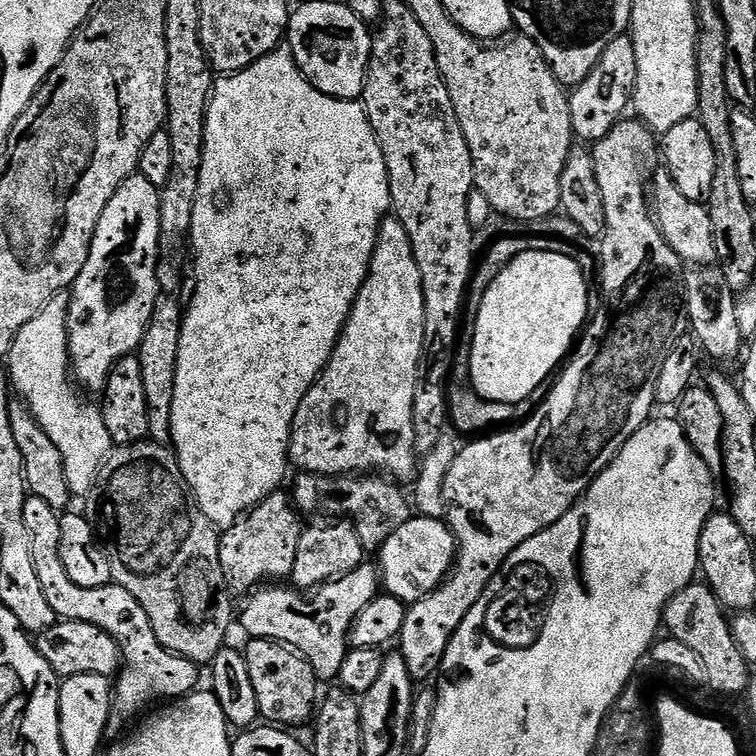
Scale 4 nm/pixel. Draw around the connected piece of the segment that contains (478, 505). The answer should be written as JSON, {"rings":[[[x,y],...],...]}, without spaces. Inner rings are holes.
{"rings":[[[629,118],[621,119],[619,125],[612,128],[606,138],[595,141],[594,144],[594,148],[596,148],[596,150],[594,149],[594,157],[596,161],[598,185],[601,186],[602,198],[605,200],[605,230],[602,235],[602,243],[604,242],[604,305],[601,306],[600,313],[596,316],[596,321],[594,321],[594,316],[591,323],[583,329],[582,335],[579,337],[570,359],[563,365],[562,371],[559,373],[559,376],[561,375],[560,381],[553,386],[552,393],[548,396],[548,401],[546,401],[525,424],[520,424],[517,428],[510,429],[509,432],[496,430],[491,434],[485,435],[483,438],[473,439],[476,441],[474,441],[469,448],[461,447],[457,456],[454,458],[452,472],[446,474],[444,503],[446,505],[446,516],[450,521],[452,533],[458,538],[458,567],[436,591],[430,592],[427,596],[417,599],[415,603],[408,608],[402,633],[402,641],[404,640],[402,655],[406,666],[412,671],[413,681],[420,682],[420,680],[427,678],[428,672],[433,671],[432,673],[435,673],[437,671],[440,661],[444,659],[444,647],[452,640],[452,633],[458,630],[462,618],[466,618],[468,608],[474,606],[474,602],[478,598],[482,598],[486,586],[490,586],[492,577],[498,574],[501,563],[507,561],[509,552],[514,551],[517,544],[526,542],[534,534],[538,534],[540,529],[548,528],[554,521],[561,520],[564,514],[572,509],[572,505],[588,491],[589,483],[595,480],[597,475],[603,472],[607,465],[611,464],[613,456],[619,454],[622,446],[626,446],[628,439],[644,425],[646,418],[653,415],[652,408],[654,409],[654,393],[658,386],[660,362],[666,358],[670,347],[670,339],[668,340],[668,336],[673,335],[672,337],[675,337],[677,335],[675,332],[676,288],[678,292],[678,272],[676,276],[676,264],[678,265],[678,258],[674,254],[674,250],[668,248],[668,243],[660,239],[660,228],[654,222],[652,209],[646,206],[646,180],[644,184],[644,176],[649,175],[648,177],[651,177],[654,169],[657,167],[655,164],[658,164],[658,148],[657,145],[656,148],[652,145],[654,133],[651,128],[645,126],[639,119],[628,119]]]}

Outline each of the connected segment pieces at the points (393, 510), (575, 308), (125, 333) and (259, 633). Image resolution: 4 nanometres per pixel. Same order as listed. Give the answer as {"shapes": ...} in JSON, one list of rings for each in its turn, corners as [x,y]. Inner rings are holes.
{"shapes":[[[[300,472],[297,477],[296,485],[290,488],[297,509],[304,514],[325,512],[325,517],[343,518],[352,525],[365,550],[379,550],[386,538],[414,515],[409,497],[407,500],[400,489],[403,487],[380,474],[320,476],[317,472]]],[[[539,250],[518,254],[494,278],[476,315],[476,333],[468,359],[471,388],[501,406],[530,399],[543,386],[544,379],[565,363],[589,319],[587,316],[588,284],[574,257]]],[[[142,175],[131,176],[118,186],[114,198],[106,202],[106,210],[102,210],[102,218],[98,218],[96,233],[90,246],[90,254],[86,258],[86,266],[82,266],[82,274],[78,274],[75,284],[70,289],[70,299],[68,301],[68,359],[70,361],[70,372],[75,383],[81,389],[89,388],[90,391],[99,393],[104,387],[108,372],[122,358],[133,355],[139,349],[142,338],[146,334],[146,326],[150,322],[150,314],[154,314],[154,302],[160,297],[160,283],[156,277],[156,263],[160,260],[160,189],[155,188]]],[[[361,566],[355,568],[350,574],[346,574],[337,580],[330,580],[327,584],[320,585],[311,594],[305,594],[295,587],[280,588],[284,586],[264,586],[253,591],[252,596],[244,604],[244,609],[239,609],[238,624],[241,624],[249,633],[249,637],[258,640],[277,640],[279,644],[286,644],[293,652],[299,652],[308,665],[314,670],[317,681],[335,681],[342,670],[342,662],[350,651],[350,633],[358,614],[370,606],[370,602],[376,599],[381,591],[380,573],[375,567]]]]}

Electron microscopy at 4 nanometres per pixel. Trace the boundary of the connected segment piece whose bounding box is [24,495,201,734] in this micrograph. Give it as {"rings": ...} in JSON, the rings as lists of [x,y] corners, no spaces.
{"rings":[[[29,495],[24,501],[24,521],[26,522],[26,530],[31,535],[31,554],[34,559],[34,568],[37,571],[38,580],[42,585],[46,600],[56,616],[59,619],[78,620],[94,625],[96,628],[100,628],[102,631],[110,634],[120,648],[120,654],[123,663],[126,665],[126,670],[119,673],[118,683],[114,688],[114,703],[112,705],[112,713],[108,719],[109,733],[114,734],[127,720],[134,719],[136,712],[142,711],[147,704],[152,704],[155,700],[175,702],[180,697],[188,696],[190,693],[197,691],[199,684],[196,683],[200,680],[201,669],[194,661],[176,656],[173,652],[167,652],[160,645],[154,630],[150,626],[150,620],[146,618],[146,612],[125,587],[113,582],[98,588],[84,588],[78,586],[66,574],[65,567],[62,566],[61,562],[61,524],[57,509],[51,508],[46,502],[42,502],[42,498]]]}

